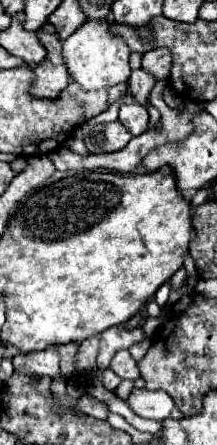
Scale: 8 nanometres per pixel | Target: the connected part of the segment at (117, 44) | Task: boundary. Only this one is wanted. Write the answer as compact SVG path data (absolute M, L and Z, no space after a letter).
M84 22L84 26L66 38L62 56L70 74L70 82L80 84L82 90L110 88L114 84L126 82L132 72L128 64L130 50L120 38L114 38L110 34L110 22Z

